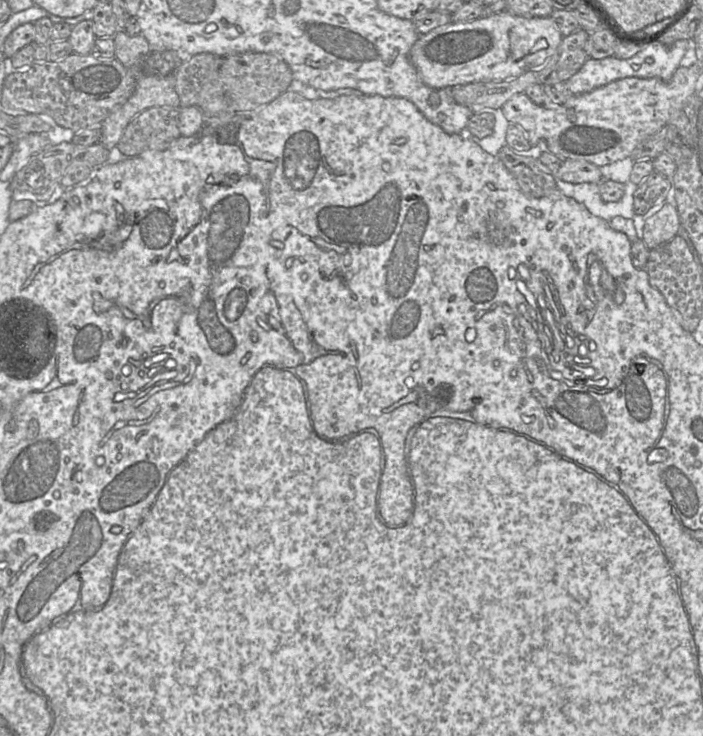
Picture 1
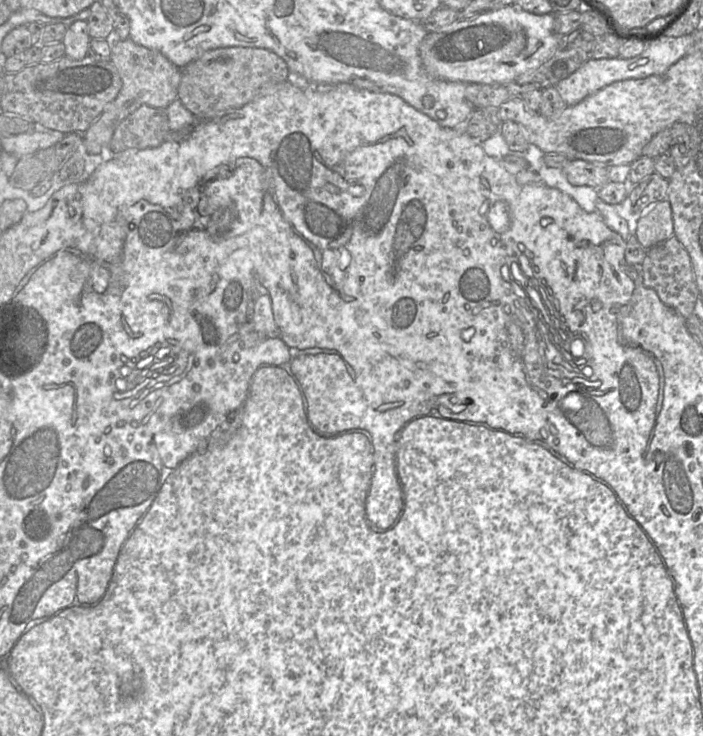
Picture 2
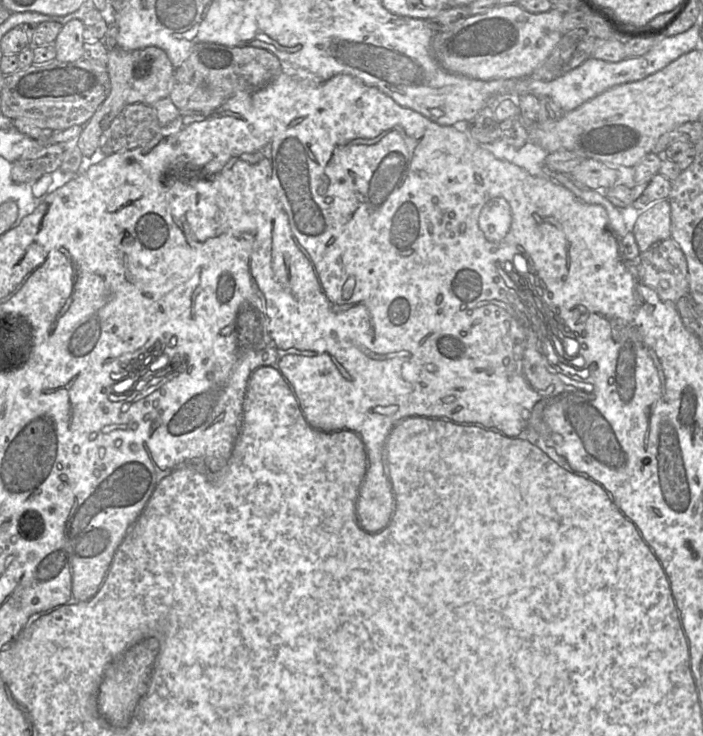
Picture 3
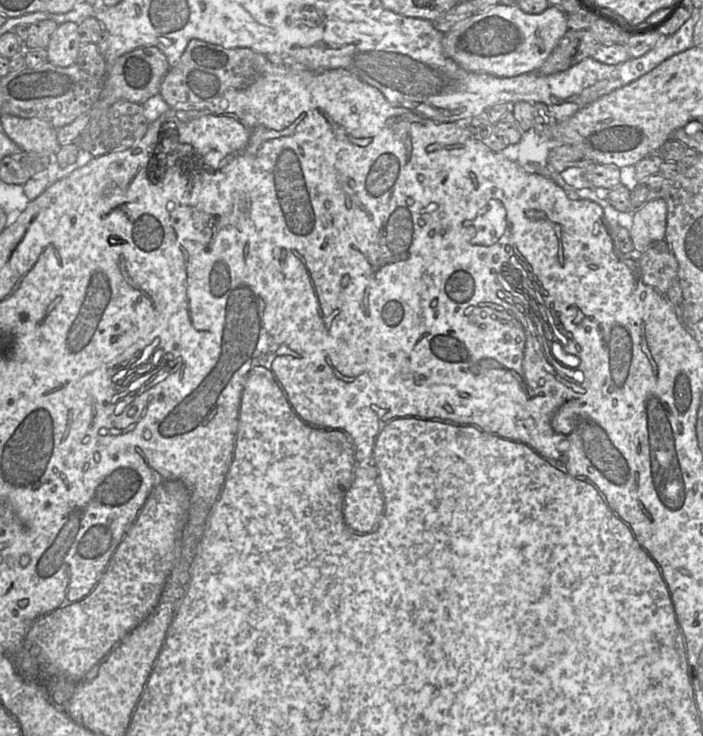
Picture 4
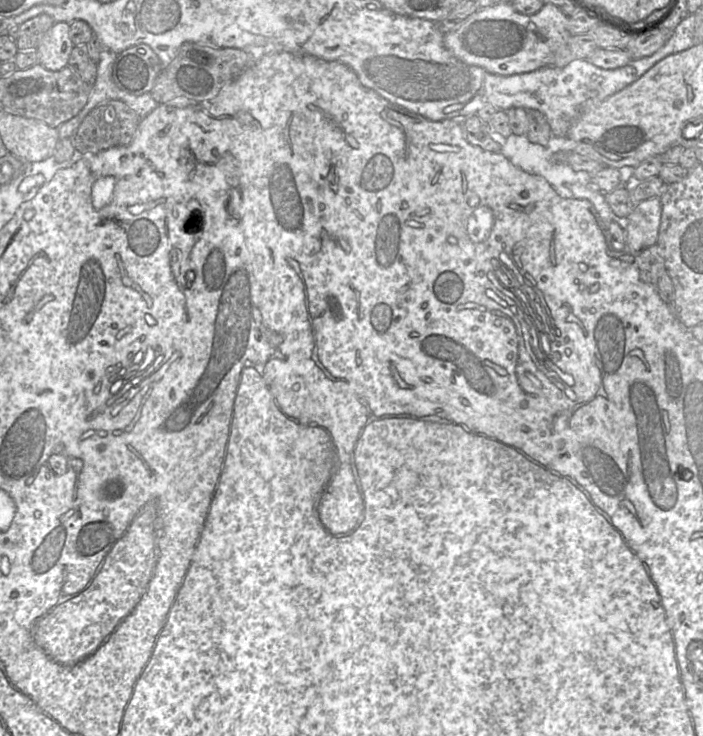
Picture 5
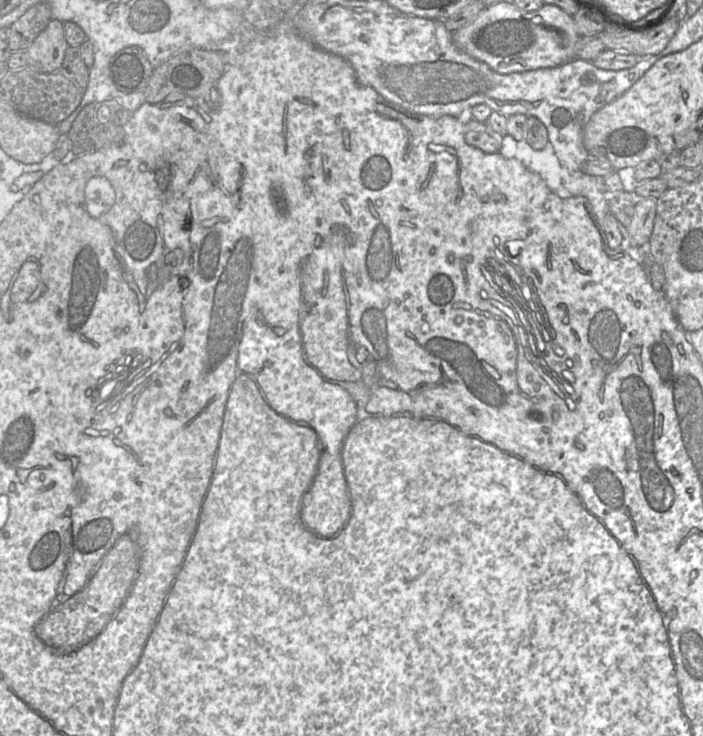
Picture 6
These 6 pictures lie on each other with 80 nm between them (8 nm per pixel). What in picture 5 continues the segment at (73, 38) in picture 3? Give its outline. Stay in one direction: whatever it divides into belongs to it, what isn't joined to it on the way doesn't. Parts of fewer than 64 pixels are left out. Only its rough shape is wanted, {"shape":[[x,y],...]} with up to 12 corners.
{"shape":[[55,22],[36,48],[51,71],[68,65],[70,23]]}

